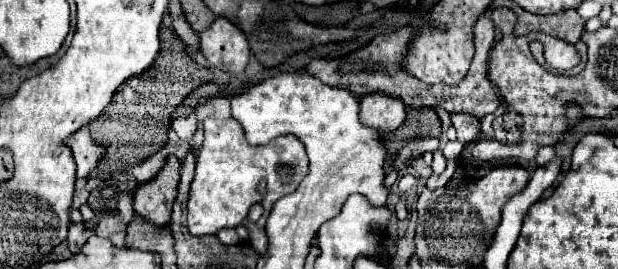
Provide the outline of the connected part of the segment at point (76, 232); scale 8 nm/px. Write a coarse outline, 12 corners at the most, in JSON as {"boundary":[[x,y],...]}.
{"boundary":[[71,223],[67,243],[71,253],[77,253],[89,233],[83,223]]}

